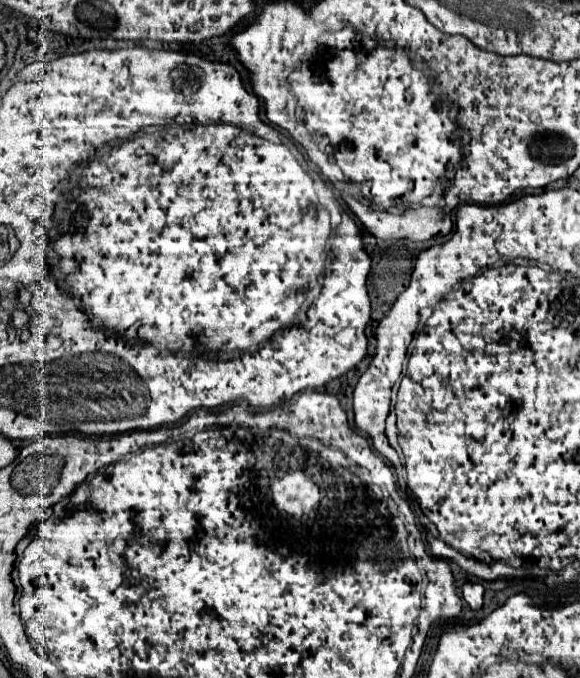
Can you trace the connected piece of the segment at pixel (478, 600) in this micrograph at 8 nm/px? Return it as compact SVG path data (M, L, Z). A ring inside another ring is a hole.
M471 582L463 584L463 598L473 610L479 610L483 606L483 586Z

